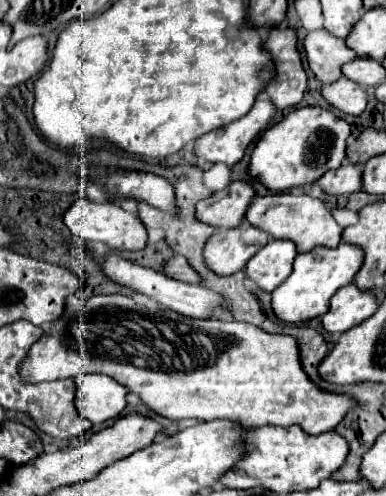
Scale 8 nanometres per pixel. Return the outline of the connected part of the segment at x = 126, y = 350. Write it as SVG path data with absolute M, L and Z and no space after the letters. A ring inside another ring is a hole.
M96 295L88 297L80 309L66 307L62 317L30 347L20 363L20 377L24 383L76 379L88 373L104 373L116 379L128 391L136 393L156 415L172 421L228 419L246 429L260 425L298 425L308 435L320 435L332 431L344 417L344 411L352 407L352 399L346 395L322 391L308 379L302 371L294 337L270 335L242 321L192 319L170 309L148 309L126 295Z

